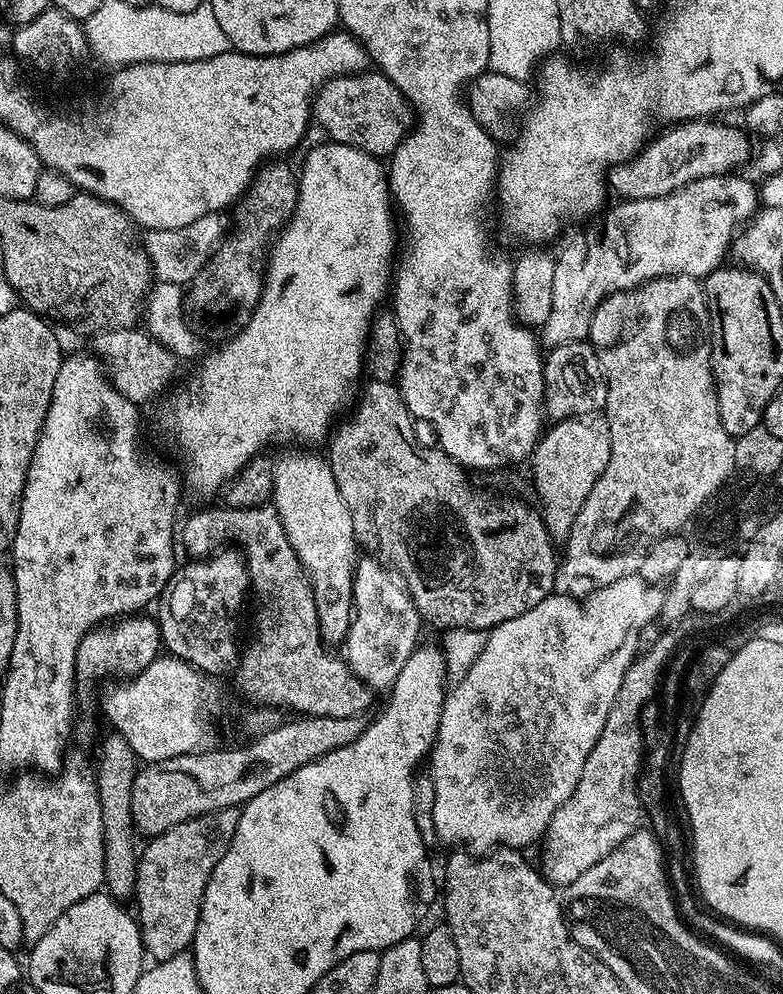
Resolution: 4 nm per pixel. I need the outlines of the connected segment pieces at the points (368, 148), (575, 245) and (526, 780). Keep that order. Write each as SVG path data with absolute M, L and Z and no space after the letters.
M379 70L335 76L316 91L312 102L315 123L326 130L329 141L349 144L377 158L391 157L414 127L414 113L407 98Z
M740 174L711 176L695 180L679 188L669 196L649 200L625 200L617 203L612 216L624 227L624 240L628 245L624 252L612 248L608 240L595 240L592 236L580 236L572 240L556 256L554 266L554 303L550 318L542 326L542 340L549 349L569 344L575 340L587 341L592 331L592 319L598 306L615 292L628 292L639 288L657 276L695 276L703 278L725 263L728 247L733 247L738 233L758 211L758 188L751 179L743 180Z
M637 574L618 578L618 582L605 584L599 592L600 616L595 616L590 609L583 608L572 596L553 594L538 602L534 610L518 618L510 618L510 622L502 622L498 627L491 629L487 633L488 641L482 654L478 654L478 662L470 666L470 674L466 674L466 678L462 678L462 682L458 682L445 695L436 742L432 745L430 753L430 761L432 760L430 775L434 782L434 826L436 839L441 845L443 843L456 844L452 846L477 844L478 847L484 848L480 850L488 850L493 846L527 849L527 844L534 843L536 839L539 841L547 833L548 824L552 821L552 815L558 810L558 806L562 806L562 802L566 802L566 798L574 794L574 786L578 786L578 778L582 778L582 766L586 766L586 758L590 750L594 750L602 734L606 714L610 714L610 706L614 706L614 698L618 698L622 678L638 655L638 649L641 647L640 635L643 634L644 627L660 615L665 589L660 584L646 582Z

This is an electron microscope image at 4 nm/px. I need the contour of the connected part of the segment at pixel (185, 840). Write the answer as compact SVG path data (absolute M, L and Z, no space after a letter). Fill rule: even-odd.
M219 808L201 816L195 816L166 830L161 836L151 837L147 841L148 845L139 853L134 900L140 903L138 923L144 951L153 961L169 960L177 956L179 952L188 952L191 949L192 939L198 930L200 907L208 879L214 866L222 862L222 854L226 854L234 838L234 830L238 826L239 817L239 811L236 808Z

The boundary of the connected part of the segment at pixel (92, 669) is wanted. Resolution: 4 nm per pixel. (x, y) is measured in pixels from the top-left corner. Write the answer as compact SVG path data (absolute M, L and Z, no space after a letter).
M128 614L101 623L85 634L76 651L76 671L81 681L96 680L99 676L131 678L156 661L162 652L160 625L153 617L151 620L144 615L148 614Z

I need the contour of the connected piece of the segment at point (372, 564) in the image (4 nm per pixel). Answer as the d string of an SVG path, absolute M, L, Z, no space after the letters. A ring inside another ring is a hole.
M357 559L352 578L352 621L342 641L342 656L351 672L369 689L388 690L398 674L402 674L406 658L421 643L422 621L403 579L391 567L376 560Z

